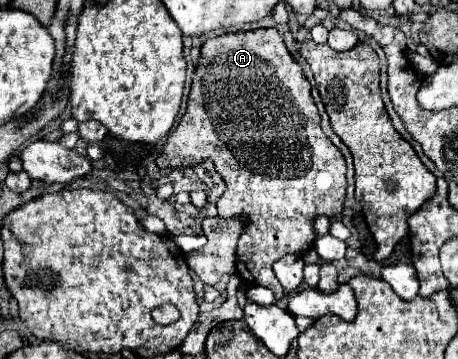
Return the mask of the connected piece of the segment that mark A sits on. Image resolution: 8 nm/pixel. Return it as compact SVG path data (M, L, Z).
M266 28L266 30L250 30L250 32L236 32L236 34L224 34L224 36L216 36L210 38L202 44L200 48L200 58L198 58L198 66L194 70L192 76L192 90L190 90L190 98L188 98L188 106L186 112L180 120L180 126L168 136L168 142L164 144L162 154L156 158L156 164L160 168L192 168L196 164L200 164L202 160L212 160L216 166L216 172L224 178L226 182L226 192L222 194L222 198L218 200L218 216L222 218L232 218L236 214L246 214L250 218L248 228L244 230L244 234L240 236L238 242L238 252L236 252L236 272L238 276L246 282L246 284L258 284L264 288L270 288L276 296L276 300L280 300L284 296L284 288L280 284L276 284L276 276L272 272L272 264L282 258L288 252L296 252L296 254L306 254L310 248L314 248L314 218L318 214L326 214L326 216L340 216L342 214L342 206L344 206L344 196L346 196L346 164L344 164L344 156L342 152L328 140L328 136L322 132L320 128L320 116L316 110L316 104L312 100L310 94L310 84L300 68L300 64L294 60L294 56L288 52L282 34L276 28Z

